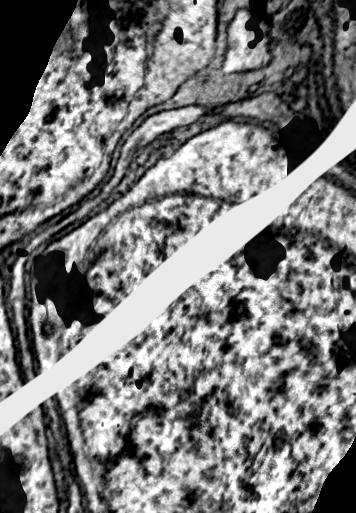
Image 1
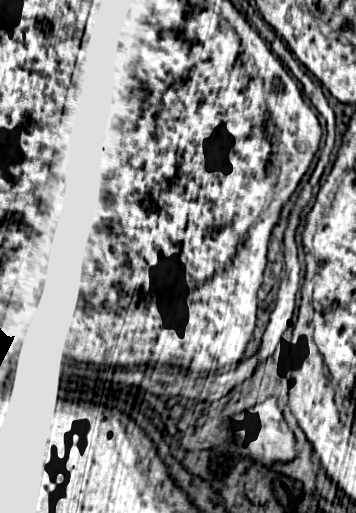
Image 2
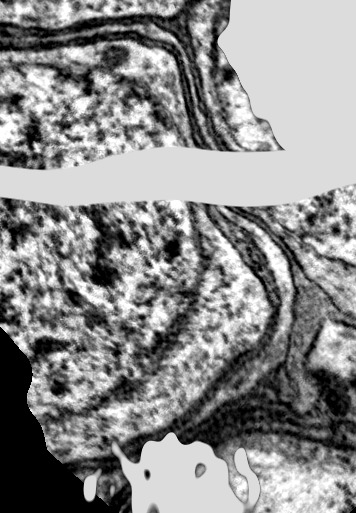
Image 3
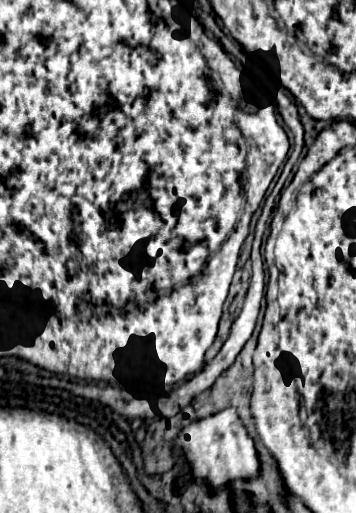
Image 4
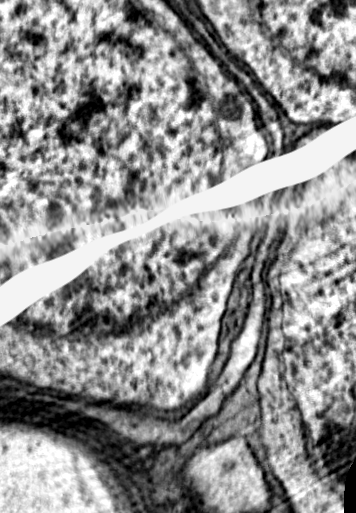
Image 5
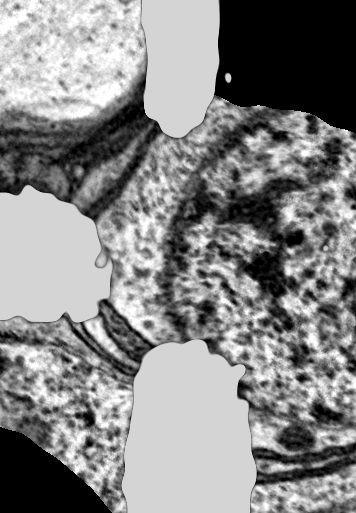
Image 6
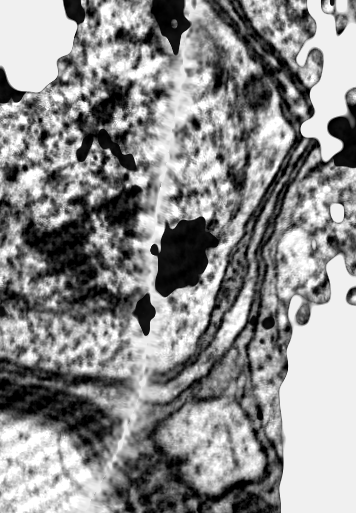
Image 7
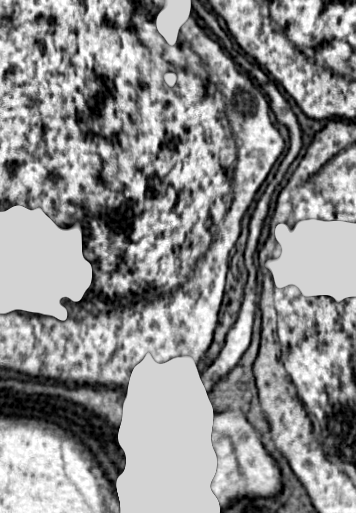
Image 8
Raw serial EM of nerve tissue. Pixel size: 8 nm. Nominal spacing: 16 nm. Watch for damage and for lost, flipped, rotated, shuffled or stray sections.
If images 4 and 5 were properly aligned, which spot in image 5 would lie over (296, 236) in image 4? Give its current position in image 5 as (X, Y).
(305, 268)

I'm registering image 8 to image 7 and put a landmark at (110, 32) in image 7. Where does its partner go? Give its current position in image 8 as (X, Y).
(96, 18)

